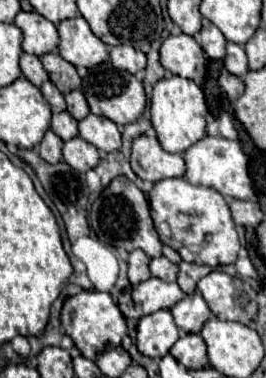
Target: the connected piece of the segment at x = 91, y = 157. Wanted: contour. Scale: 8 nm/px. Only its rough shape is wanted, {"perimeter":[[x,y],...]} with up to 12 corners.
{"perimeter":[[73,137],[63,145],[63,159],[77,171],[99,163],[99,149]]}

